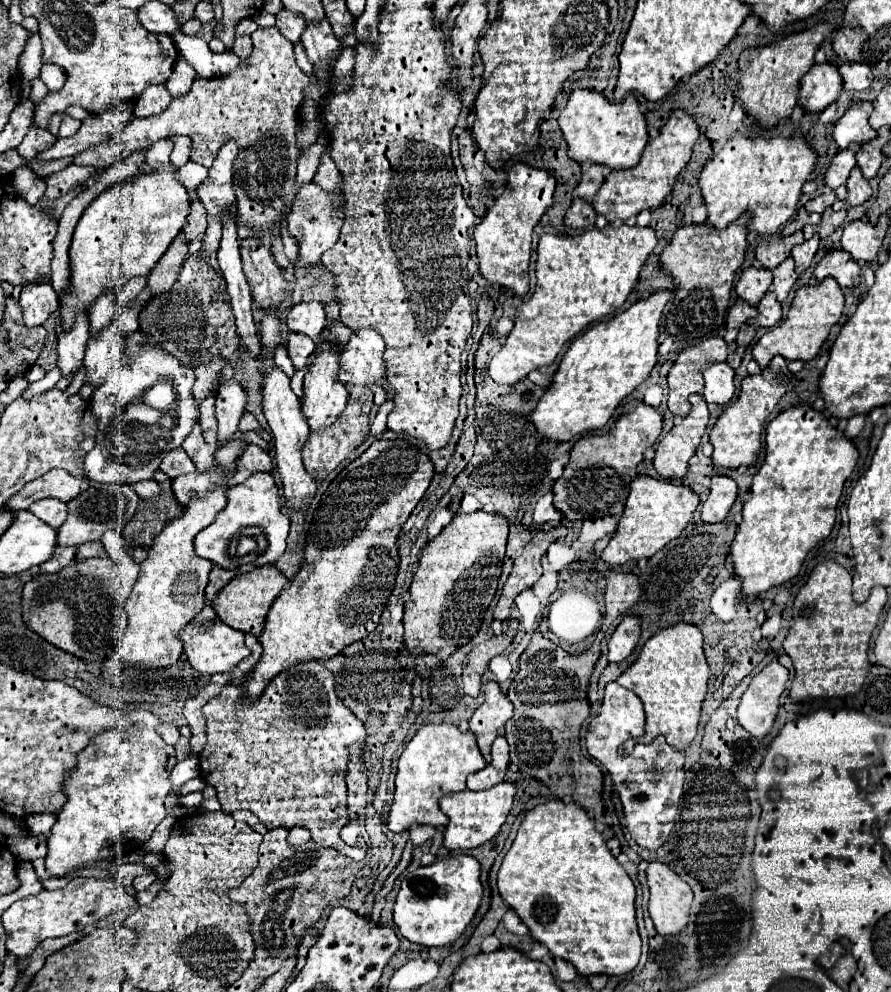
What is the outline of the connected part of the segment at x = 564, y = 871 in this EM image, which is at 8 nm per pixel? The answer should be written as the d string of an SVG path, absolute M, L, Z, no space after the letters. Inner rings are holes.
M549 800L525 814L517 838L499 868L497 886L505 904L519 914L531 936L547 946L555 958L571 962L581 976L623 976L639 964L641 936L635 922L635 886L607 848L595 822L575 802Z

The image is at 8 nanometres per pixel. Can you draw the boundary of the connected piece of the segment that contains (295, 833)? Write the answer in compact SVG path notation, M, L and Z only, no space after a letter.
M295 826L295 828L289 830L289 844L303 844L303 842L307 842L309 838L311 838L311 834L309 834L305 828Z

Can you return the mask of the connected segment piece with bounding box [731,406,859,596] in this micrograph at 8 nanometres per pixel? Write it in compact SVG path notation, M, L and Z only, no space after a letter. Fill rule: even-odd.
M811 406L787 408L777 414L765 430L765 462L759 472L753 476L751 498L743 506L743 522L739 524L737 536L731 544L733 570L743 580L743 594L757 596L769 588L781 586L799 574L801 564L809 550L825 540L835 524L837 502L843 494L845 480L851 476L857 464L859 452L855 444L829 424L823 412L813 410Z

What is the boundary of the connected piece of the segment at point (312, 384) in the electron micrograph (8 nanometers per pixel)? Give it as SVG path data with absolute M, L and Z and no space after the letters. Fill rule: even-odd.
M323 342L319 350L321 352L317 352L313 356L313 364L305 376L303 398L301 398L301 410L303 410L303 416L305 416L311 432L329 428L341 416L341 412L345 410L345 404L347 404L347 388L335 380L335 372L339 372L339 352L341 350L329 342Z

